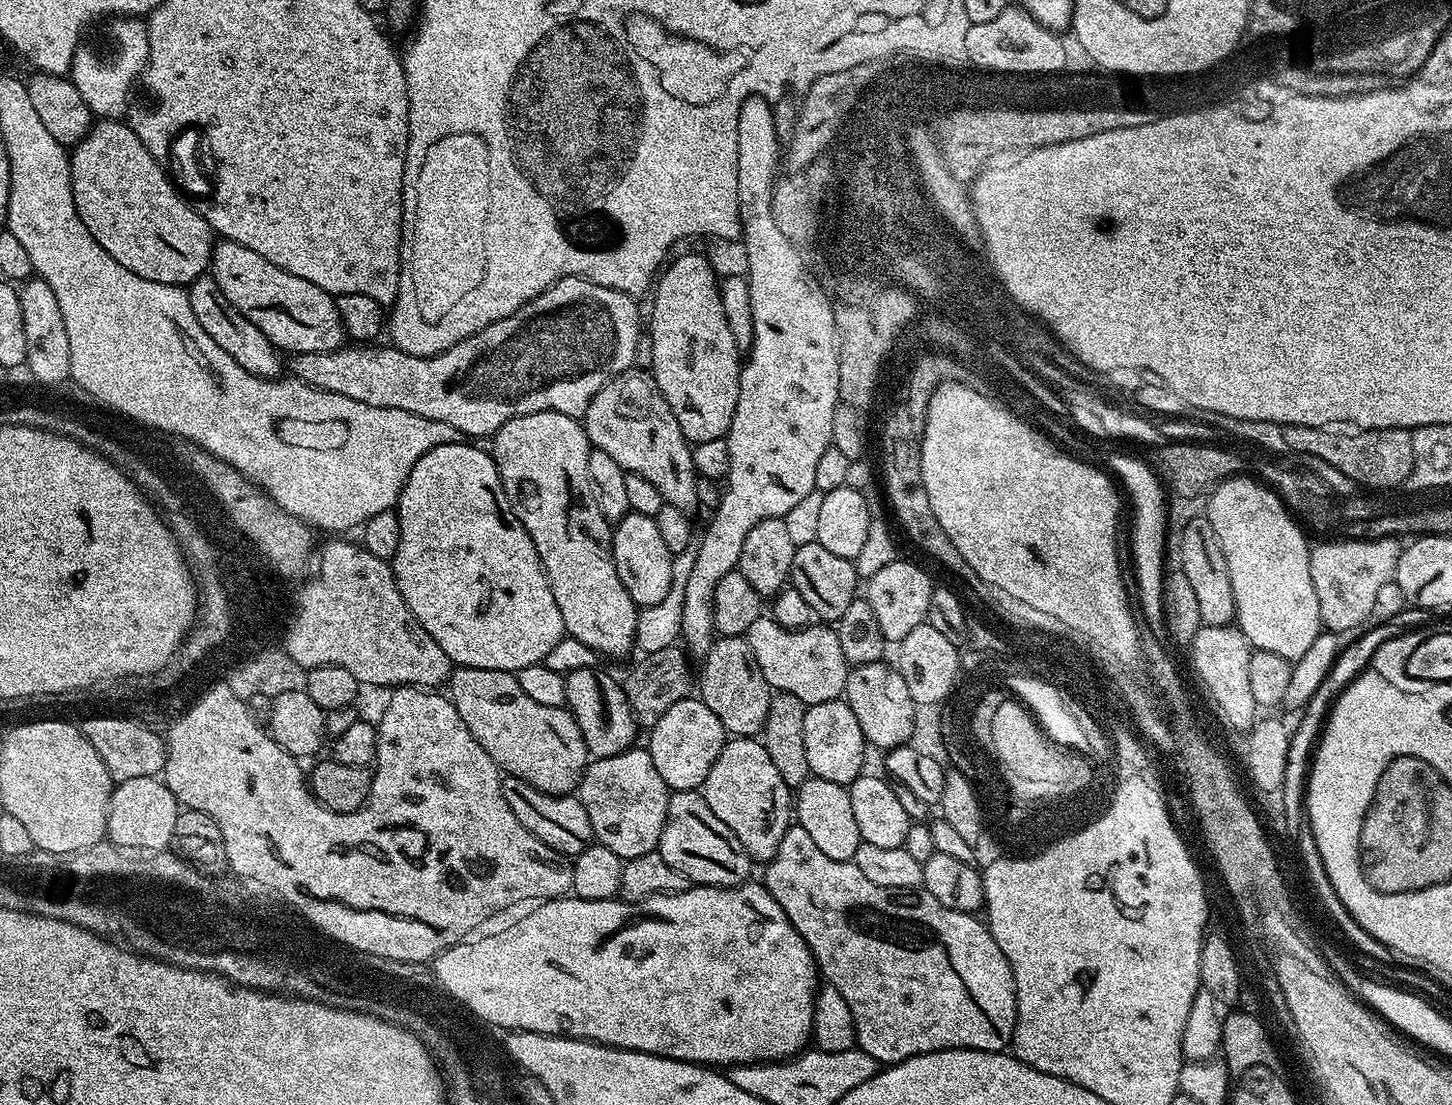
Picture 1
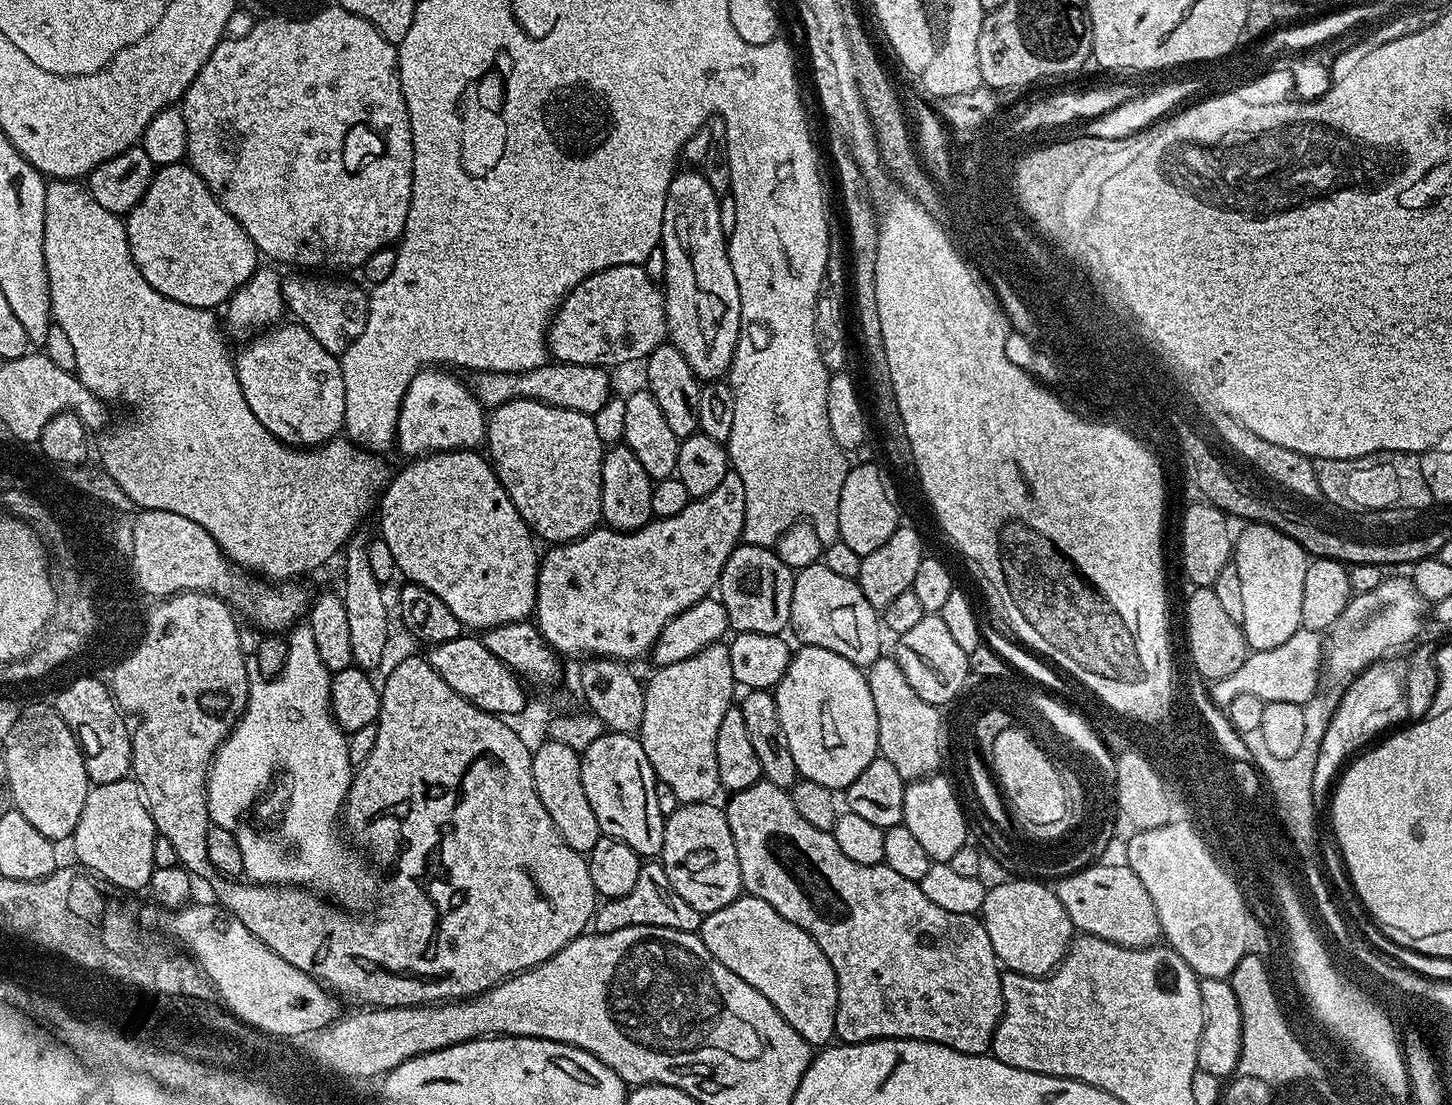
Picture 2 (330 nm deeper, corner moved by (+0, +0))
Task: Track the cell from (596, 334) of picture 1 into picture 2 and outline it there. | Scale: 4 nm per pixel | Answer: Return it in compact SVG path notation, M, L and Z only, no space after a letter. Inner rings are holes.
M643 264L610 266L595 272L565 294L548 325L546 339L549 353L557 361L566 364L585 364L612 370L615 364L628 364L631 360L643 361L656 347L669 339L661 285L652 280Z

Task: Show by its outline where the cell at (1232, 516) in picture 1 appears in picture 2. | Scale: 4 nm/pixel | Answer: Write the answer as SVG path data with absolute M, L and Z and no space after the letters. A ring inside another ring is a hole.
M1249 523L1241 536L1234 540L1234 563L1238 566L1238 578L1242 578L1242 627L1249 649L1261 652L1274 646L1282 646L1290 634L1301 628L1302 581L1306 578L1309 555L1298 541L1266 524Z

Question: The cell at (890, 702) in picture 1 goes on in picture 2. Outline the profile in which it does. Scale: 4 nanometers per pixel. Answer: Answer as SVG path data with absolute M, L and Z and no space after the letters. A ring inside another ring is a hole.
M822 562L799 569L795 578L794 602L790 602L790 628L796 631L799 643L834 650L834 654L842 654L842 658L854 662L857 668L867 670L882 655L882 620L877 608L866 602L866 594L862 594L859 583L842 578L842 574L834 574L834 570Z

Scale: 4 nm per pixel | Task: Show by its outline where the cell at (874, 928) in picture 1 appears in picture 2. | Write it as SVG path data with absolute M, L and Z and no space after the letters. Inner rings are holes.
M761 778L757 784L750 786L741 792L733 792L727 797L726 811L730 830L734 834L734 842L738 850L738 870L742 874L744 883L743 891L750 896L762 898L762 902L770 902L786 922L794 922L826 954L830 966L836 975L838 986L838 1002L840 1007L836 1009L836 1034L835 1039L841 1044L861 1044L871 1040L925 1040L942 1046L950 1046L962 1054L974 1054L983 1056L991 1049L992 1036L996 1033L996 1027L1000 1016L1004 1013L1004 999L1002 998L1002 986L1000 985L1000 973L1002 965L996 959L994 946L990 946L990 934L986 934L983 919L976 914L950 914L950 910L942 910L935 902L930 902L926 894L922 894L919 883L910 878L902 878L883 864L874 866L862 866L853 862L838 850L838 842L831 832L818 830L818 826L810 826L798 809L794 807L791 795L785 789L774 786L770 781Z

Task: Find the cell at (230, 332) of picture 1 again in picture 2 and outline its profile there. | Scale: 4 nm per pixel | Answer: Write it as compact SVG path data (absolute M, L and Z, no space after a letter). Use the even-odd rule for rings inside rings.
M297 322L277 323L259 334L240 353L235 353L234 367L236 377L242 386L242 394L246 398L246 406L254 410L254 418L274 434L283 444L291 444L294 448L315 448L327 440L339 437L344 427L346 414L346 386L342 382L342 370L338 356L326 350L317 338Z

